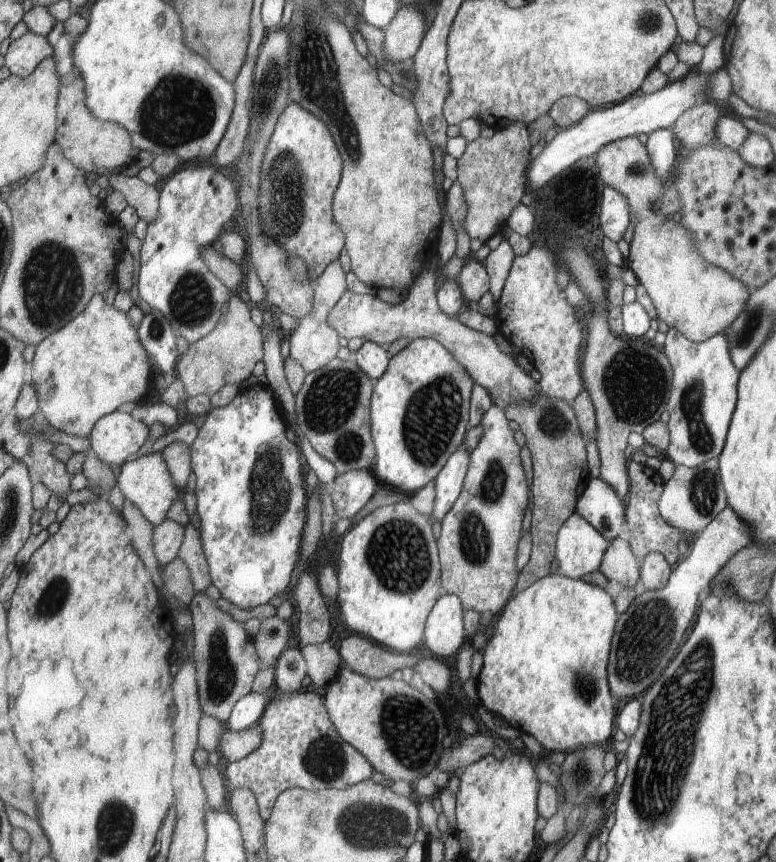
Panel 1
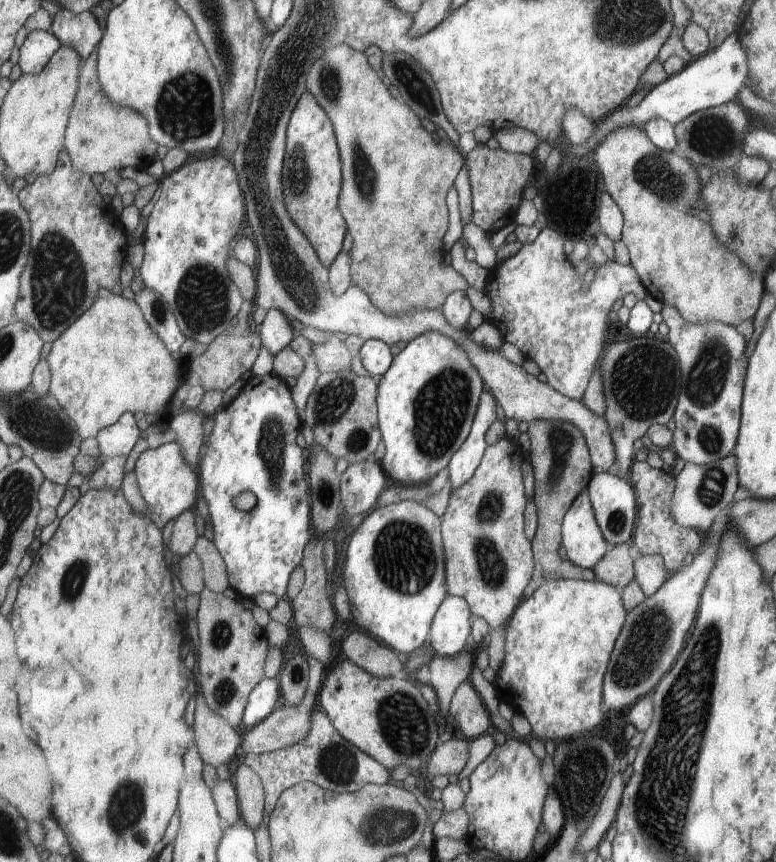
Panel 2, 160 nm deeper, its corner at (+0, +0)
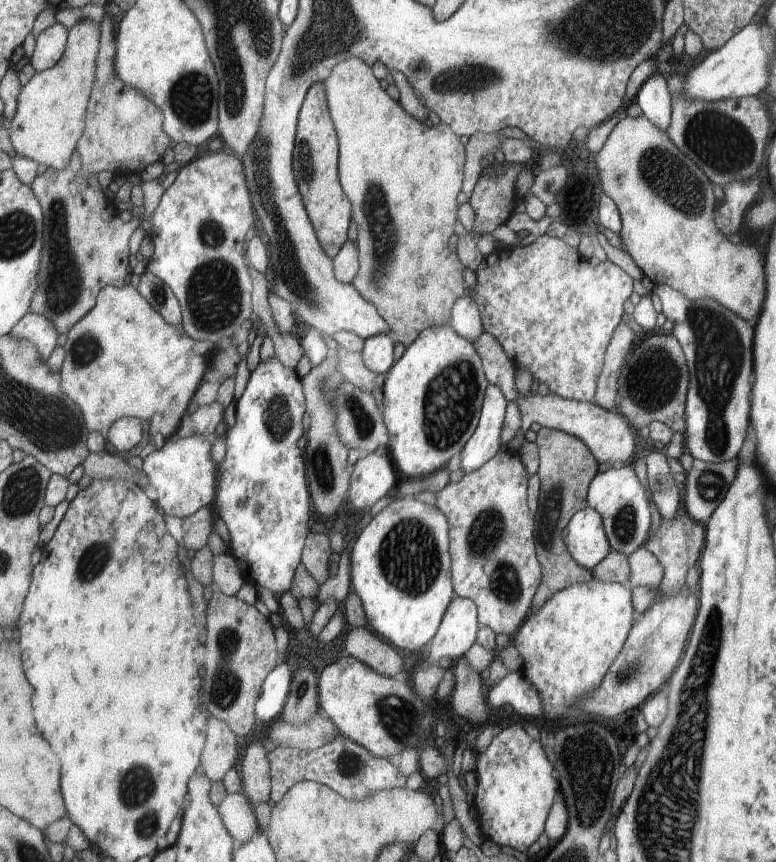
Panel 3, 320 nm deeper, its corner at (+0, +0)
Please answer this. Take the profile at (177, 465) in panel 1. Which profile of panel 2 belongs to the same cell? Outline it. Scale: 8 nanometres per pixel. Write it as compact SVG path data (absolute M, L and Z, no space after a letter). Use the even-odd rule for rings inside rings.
M190 410L173 416L166 423L176 432L176 441L184 448L186 461L195 468L198 461L199 446L205 442L203 431L201 430L204 417L207 416L203 416L197 410Z

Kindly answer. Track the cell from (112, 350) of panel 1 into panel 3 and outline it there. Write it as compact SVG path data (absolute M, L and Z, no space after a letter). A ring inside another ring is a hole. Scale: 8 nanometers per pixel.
M130 283L122 287L109 285L100 292L97 306L68 332L64 344L66 359L61 370L62 389L81 406L90 432L97 431L107 437L111 425L123 417L139 417L151 422L163 418L163 433L167 439L183 426L183 418L187 418L189 405L205 372L205 360L193 354L193 346L195 339L189 336L184 325L167 322L138 287Z

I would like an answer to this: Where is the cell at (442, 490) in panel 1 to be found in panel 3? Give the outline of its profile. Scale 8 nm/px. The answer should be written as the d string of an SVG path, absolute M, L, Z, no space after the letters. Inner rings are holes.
M489 383L485 388L479 424L468 444L461 450L459 469L463 472L468 473L479 468L499 451L504 412L510 403L498 386Z

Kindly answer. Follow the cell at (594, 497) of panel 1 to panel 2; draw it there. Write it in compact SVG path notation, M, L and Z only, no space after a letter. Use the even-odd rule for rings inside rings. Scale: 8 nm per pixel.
M605 471L592 475L585 492L594 510L596 522L609 546L625 543L625 540L631 536L631 532L634 532L633 520L637 512L635 508L636 491L631 488L631 484L621 480L621 477L614 472Z

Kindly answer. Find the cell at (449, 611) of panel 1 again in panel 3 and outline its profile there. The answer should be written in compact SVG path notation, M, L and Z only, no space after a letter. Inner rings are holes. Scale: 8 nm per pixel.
M454 596L436 630L436 636L429 643L427 658L420 665L422 671L438 665L440 658L456 660L476 642L480 628L476 603L465 597Z

